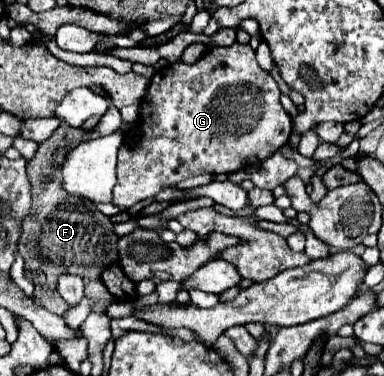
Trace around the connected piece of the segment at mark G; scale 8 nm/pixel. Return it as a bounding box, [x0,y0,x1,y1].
[112,44,292,212]

